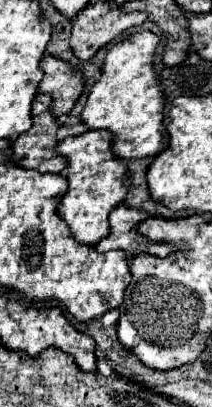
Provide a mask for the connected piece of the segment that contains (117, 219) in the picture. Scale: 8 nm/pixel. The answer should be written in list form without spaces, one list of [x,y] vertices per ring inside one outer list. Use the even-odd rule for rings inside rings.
[[[124,204],[114,208],[110,212],[110,228],[112,228],[110,236],[96,244],[98,252],[108,252],[108,250],[122,248],[124,252],[130,252],[130,254],[144,252],[144,254],[152,254],[152,256],[160,256],[160,258],[166,258],[166,256],[174,254],[174,248],[170,244],[152,242],[138,232],[138,224],[144,218],[148,218],[148,212],[128,208]]]

